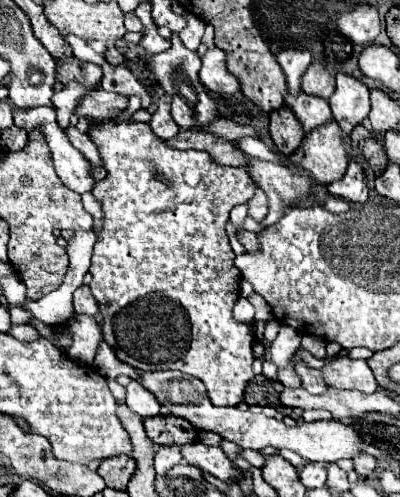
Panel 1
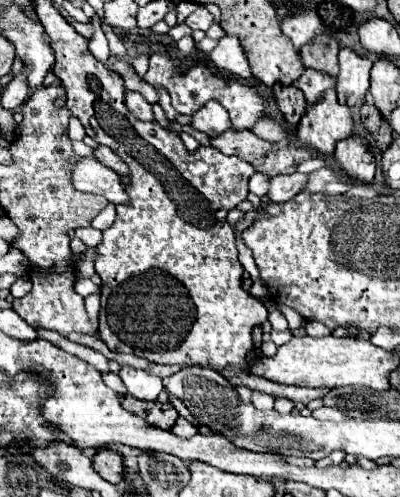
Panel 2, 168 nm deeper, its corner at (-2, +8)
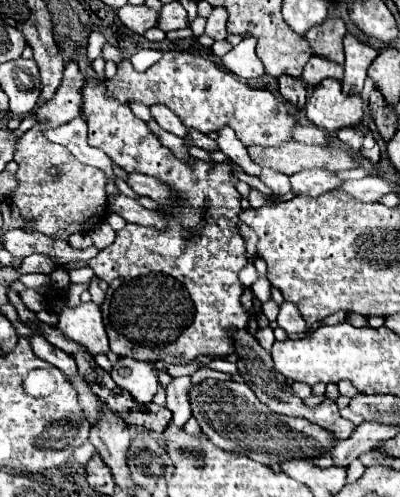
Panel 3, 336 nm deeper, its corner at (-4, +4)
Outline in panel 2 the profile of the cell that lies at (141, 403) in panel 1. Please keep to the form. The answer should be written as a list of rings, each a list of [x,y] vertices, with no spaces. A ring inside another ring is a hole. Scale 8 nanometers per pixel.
[[[122,366],[118,376],[126,384],[130,396],[134,396],[138,400],[148,400],[148,402],[156,400],[158,394],[164,390],[162,380],[158,376],[148,374],[146,370],[136,370],[136,368],[130,368],[130,366]]]

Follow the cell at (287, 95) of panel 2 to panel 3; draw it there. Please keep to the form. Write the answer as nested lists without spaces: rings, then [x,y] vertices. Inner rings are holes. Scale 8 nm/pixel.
[[[282,74],[278,78],[278,84],[280,84],[280,94],[290,104],[294,104],[296,108],[304,108],[306,94],[308,94],[308,86],[306,86],[306,82],[302,78],[292,78],[288,74]]]

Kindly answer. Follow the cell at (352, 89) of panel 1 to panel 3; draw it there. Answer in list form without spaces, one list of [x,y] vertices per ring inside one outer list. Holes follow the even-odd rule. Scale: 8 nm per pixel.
[[[346,34],[344,36],[344,78],[342,78],[342,90],[346,94],[350,92],[362,92],[362,84],[366,80],[366,70],[372,64],[372,60],[378,56],[378,48],[368,46],[360,42],[356,36]]]

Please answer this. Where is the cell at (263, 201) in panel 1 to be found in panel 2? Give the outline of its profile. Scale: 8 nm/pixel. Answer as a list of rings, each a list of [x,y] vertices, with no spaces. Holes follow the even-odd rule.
[[[294,172],[286,176],[274,176],[270,178],[270,190],[268,190],[268,202],[282,204],[296,196],[304,186],[304,174]]]

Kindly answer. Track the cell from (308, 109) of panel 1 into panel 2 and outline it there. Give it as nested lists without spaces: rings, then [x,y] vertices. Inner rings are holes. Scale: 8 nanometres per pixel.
[[[304,70],[304,74],[294,82],[294,86],[304,92],[308,106],[316,104],[326,90],[334,88],[334,84],[336,84],[336,78],[318,70]]]

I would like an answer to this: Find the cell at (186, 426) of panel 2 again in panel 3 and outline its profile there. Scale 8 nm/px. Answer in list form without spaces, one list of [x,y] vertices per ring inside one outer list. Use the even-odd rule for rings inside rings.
[[[190,376],[172,378],[172,382],[164,388],[166,406],[174,414],[172,422],[178,428],[182,428],[186,424],[186,420],[192,416],[192,410],[190,410],[190,388],[192,388]]]

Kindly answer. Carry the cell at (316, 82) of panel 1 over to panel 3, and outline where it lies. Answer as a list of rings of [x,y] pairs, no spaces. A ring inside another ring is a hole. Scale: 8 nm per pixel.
[[[326,18],[322,24],[312,26],[304,36],[312,44],[314,54],[320,54],[338,64],[344,62],[342,38],[346,34],[346,24],[342,18]]]

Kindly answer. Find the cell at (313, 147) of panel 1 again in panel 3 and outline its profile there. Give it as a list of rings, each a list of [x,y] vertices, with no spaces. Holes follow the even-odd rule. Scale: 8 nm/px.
[[[322,80],[310,90],[306,102],[306,118],[328,130],[338,132],[342,126],[354,126],[362,120],[362,98],[360,94],[344,94],[338,80]]]

